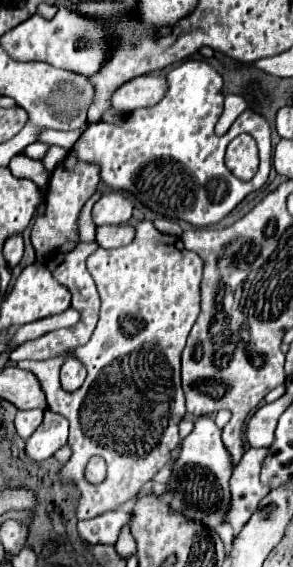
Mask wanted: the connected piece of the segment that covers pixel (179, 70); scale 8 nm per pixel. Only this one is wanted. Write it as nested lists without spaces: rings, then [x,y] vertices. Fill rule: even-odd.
[[[184,61],[176,69],[172,69],[166,75],[168,91],[164,99],[152,107],[136,109],[122,117],[120,123],[106,123],[98,121],[94,125],[88,125],[88,129],[80,135],[76,145],[72,147],[72,153],[78,161],[94,163],[100,167],[100,181],[110,191],[126,191],[132,193],[144,207],[168,217],[168,219],[182,219],[196,227],[208,227],[216,225],[220,219],[224,219],[248,193],[260,189],[268,175],[272,165],[272,147],[270,147],[270,125],[266,119],[250,109],[246,109],[234,125],[228,129],[226,135],[218,137],[214,135],[214,125],[222,113],[222,77],[220,73],[208,65],[206,61]],[[240,133],[250,133],[256,139],[259,149],[259,167],[256,175],[250,181],[240,181],[232,173],[228,173],[224,165],[224,151],[230,139],[234,139]]]

